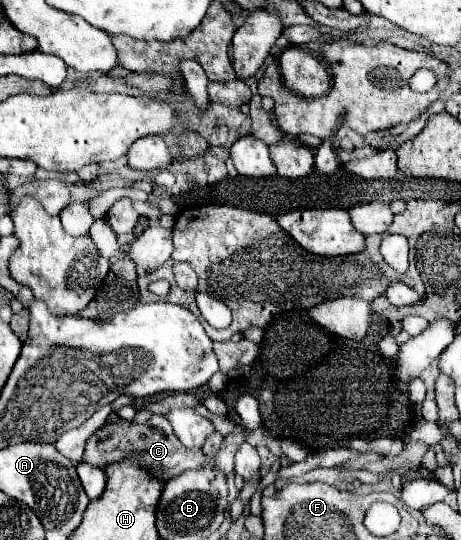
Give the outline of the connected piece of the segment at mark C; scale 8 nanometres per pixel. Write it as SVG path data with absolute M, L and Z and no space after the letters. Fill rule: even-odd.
M154 415L146 423L106 423L100 427L88 441L86 451L82 455L82 463L96 465L98 469L106 469L112 463L120 463L126 457L134 457L142 469L146 469L152 477L166 483L172 477L178 477L184 471L200 469L206 465L206 455L202 449L186 449L180 445L178 437L172 433L172 427L164 415Z

